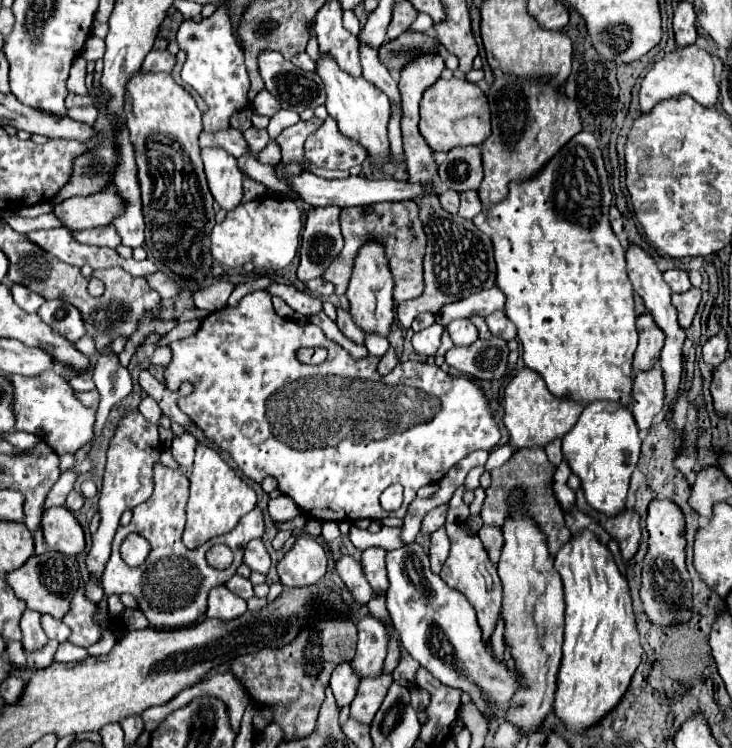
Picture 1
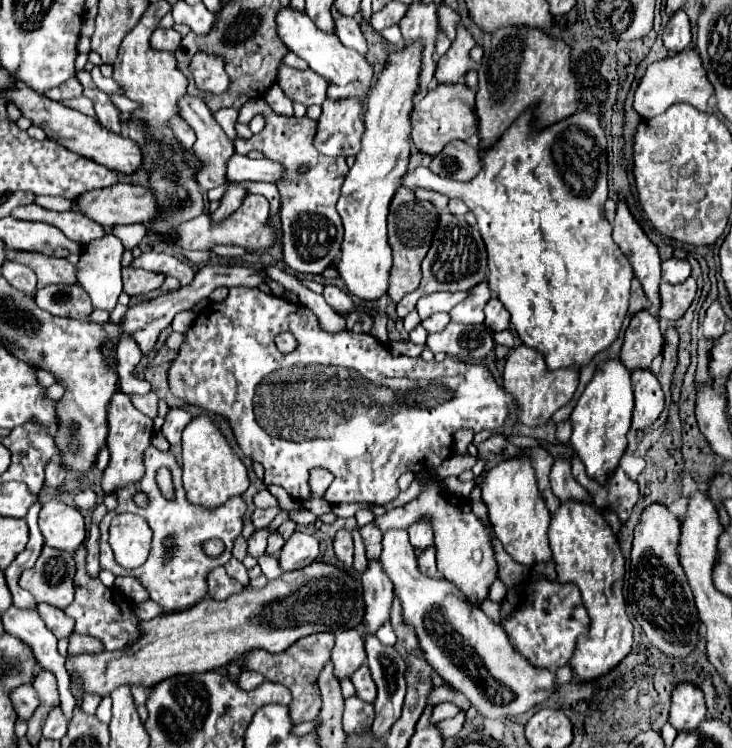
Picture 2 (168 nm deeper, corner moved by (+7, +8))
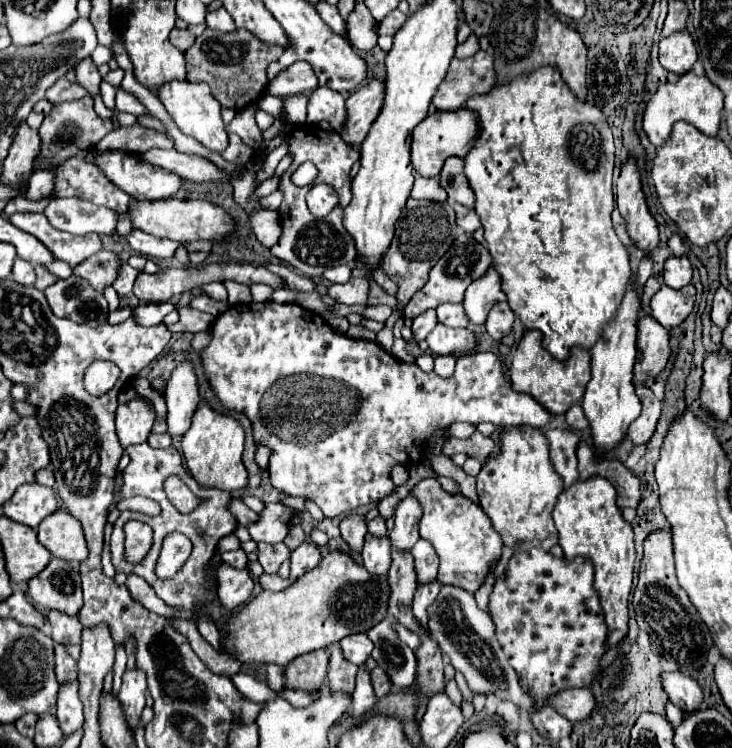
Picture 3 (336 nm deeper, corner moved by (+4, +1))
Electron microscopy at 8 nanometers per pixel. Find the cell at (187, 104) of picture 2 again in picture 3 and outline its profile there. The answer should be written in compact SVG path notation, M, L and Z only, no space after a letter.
M169 82L159 88L157 92L159 100L167 108L167 112L173 116L175 124L183 134L193 136L197 142L201 142L205 148L213 152L223 152L229 144L225 124L221 120L221 104L213 100L207 84L191 84L191 82Z

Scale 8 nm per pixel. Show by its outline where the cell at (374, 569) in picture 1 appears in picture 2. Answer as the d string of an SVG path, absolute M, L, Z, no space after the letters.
M372 523L360 527L360 533L364 537L364 543L366 543L366 555L368 559L378 559L380 553L382 553L382 531Z

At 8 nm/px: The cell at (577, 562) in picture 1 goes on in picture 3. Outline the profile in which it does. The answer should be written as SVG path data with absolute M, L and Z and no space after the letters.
M591 478L587 482L575 482L569 490L561 492L559 502L553 510L555 528L559 532L559 546L567 560L575 560L583 556L593 562L595 568L595 584L601 608L605 612L607 624L607 640L605 648L609 650L613 644L619 644L627 636L629 622L629 592L633 582L633 564L635 564L635 546L633 546L633 530L621 516L621 510L615 504L615 488L605 478Z

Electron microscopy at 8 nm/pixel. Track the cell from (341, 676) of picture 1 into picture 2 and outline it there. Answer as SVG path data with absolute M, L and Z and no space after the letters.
M348 629L348 631L336 633L332 661L334 661L334 673L340 679L352 675L366 661L364 637L358 629Z

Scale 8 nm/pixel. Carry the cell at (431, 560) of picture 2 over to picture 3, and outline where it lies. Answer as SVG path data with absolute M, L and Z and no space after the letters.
M437 580L429 582L429 584L419 584L415 598L413 598L413 614L415 618L425 626L427 624L427 606L435 602L437 594L439 594L441 584Z

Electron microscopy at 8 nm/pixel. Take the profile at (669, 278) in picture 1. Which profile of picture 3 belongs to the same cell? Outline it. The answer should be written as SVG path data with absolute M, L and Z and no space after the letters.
M669 256L667 262L665 262L665 270L663 270L663 280L669 288L683 288L691 282L691 274L693 274L693 268L687 260L687 256Z

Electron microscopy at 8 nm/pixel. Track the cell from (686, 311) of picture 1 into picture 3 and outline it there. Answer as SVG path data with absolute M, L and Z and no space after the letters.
M687 284L681 290L661 286L661 290L651 298L653 318L667 330L679 326L693 310L695 304L695 286Z

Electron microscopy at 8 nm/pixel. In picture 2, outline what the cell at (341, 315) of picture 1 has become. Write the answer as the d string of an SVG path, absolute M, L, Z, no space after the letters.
M324 285L324 299L326 299L326 303L334 309L334 311L340 311L340 313L346 313L346 311L352 311L352 307L354 307L354 303L352 303L352 297L346 293L346 291L342 291L340 287L336 287L336 285Z

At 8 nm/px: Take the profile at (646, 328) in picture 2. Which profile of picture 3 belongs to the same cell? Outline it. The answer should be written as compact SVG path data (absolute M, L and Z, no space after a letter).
M643 316L637 322L637 350L641 354L637 368L643 376L657 376L671 356L669 332L653 316Z

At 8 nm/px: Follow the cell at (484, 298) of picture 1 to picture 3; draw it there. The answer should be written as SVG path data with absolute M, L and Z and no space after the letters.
M429 308L425 312L421 312L415 320L413 320L413 334L415 334L415 342L421 342L427 338L427 334L435 328L435 310Z

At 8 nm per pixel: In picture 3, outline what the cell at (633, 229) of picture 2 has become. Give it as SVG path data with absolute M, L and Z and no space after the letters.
M629 158L621 170L615 188L617 210L621 212L629 238L643 254L653 254L659 246L659 232L657 222L647 210L645 196L639 182L639 170L635 166L635 158Z

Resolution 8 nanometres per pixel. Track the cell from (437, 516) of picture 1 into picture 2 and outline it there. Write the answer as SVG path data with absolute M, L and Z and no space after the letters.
M426 521L410 525L408 527L408 535L410 535L412 547L418 549L418 551L424 551L424 549L428 549L428 547L434 545L434 535L432 535L430 525L426 525Z

